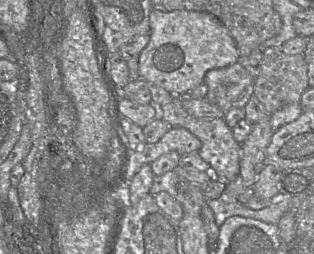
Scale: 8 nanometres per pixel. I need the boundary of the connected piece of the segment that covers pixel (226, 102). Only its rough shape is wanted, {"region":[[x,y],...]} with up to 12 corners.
{"region":[[236,62],[207,71],[205,98],[244,108],[255,78]]}

